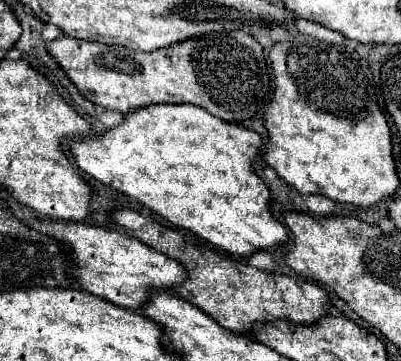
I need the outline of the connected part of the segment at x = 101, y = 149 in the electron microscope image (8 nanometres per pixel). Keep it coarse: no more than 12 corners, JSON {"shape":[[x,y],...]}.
{"shape":[[156,104],[76,164],[234,256],[290,240],[262,136]]}

